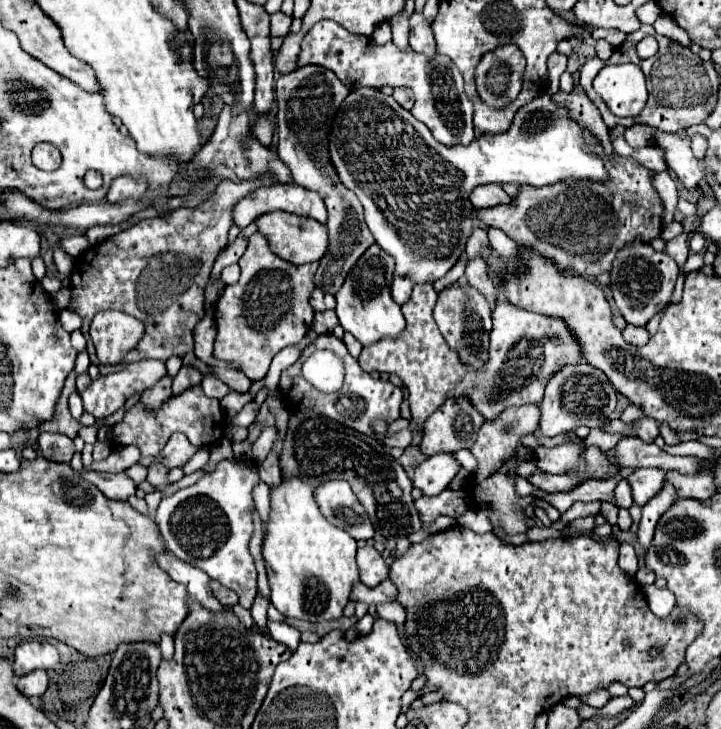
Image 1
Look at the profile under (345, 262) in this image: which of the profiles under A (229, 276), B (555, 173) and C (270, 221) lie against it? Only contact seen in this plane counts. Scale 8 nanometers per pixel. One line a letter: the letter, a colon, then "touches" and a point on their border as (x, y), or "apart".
A: apart
B: touches (339, 176)
C: touches (327, 242)

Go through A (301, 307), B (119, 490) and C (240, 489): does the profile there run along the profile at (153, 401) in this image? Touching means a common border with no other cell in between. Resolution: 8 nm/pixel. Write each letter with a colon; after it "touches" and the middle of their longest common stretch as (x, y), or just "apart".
A: apart
B: apart
C: apart

